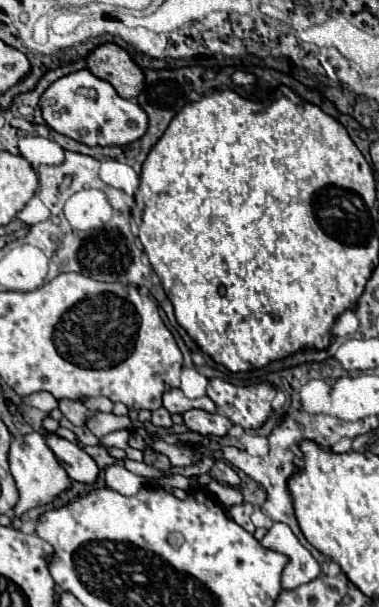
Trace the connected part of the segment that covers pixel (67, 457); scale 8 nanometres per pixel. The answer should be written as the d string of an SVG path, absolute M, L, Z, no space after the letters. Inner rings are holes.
M49 434L45 440L47 440L47 446L53 450L53 454L57 456L57 460L61 462L61 466L67 470L71 480L83 482L83 484L95 484L99 476L99 466L85 450L81 450L73 442L57 438L55 434Z

